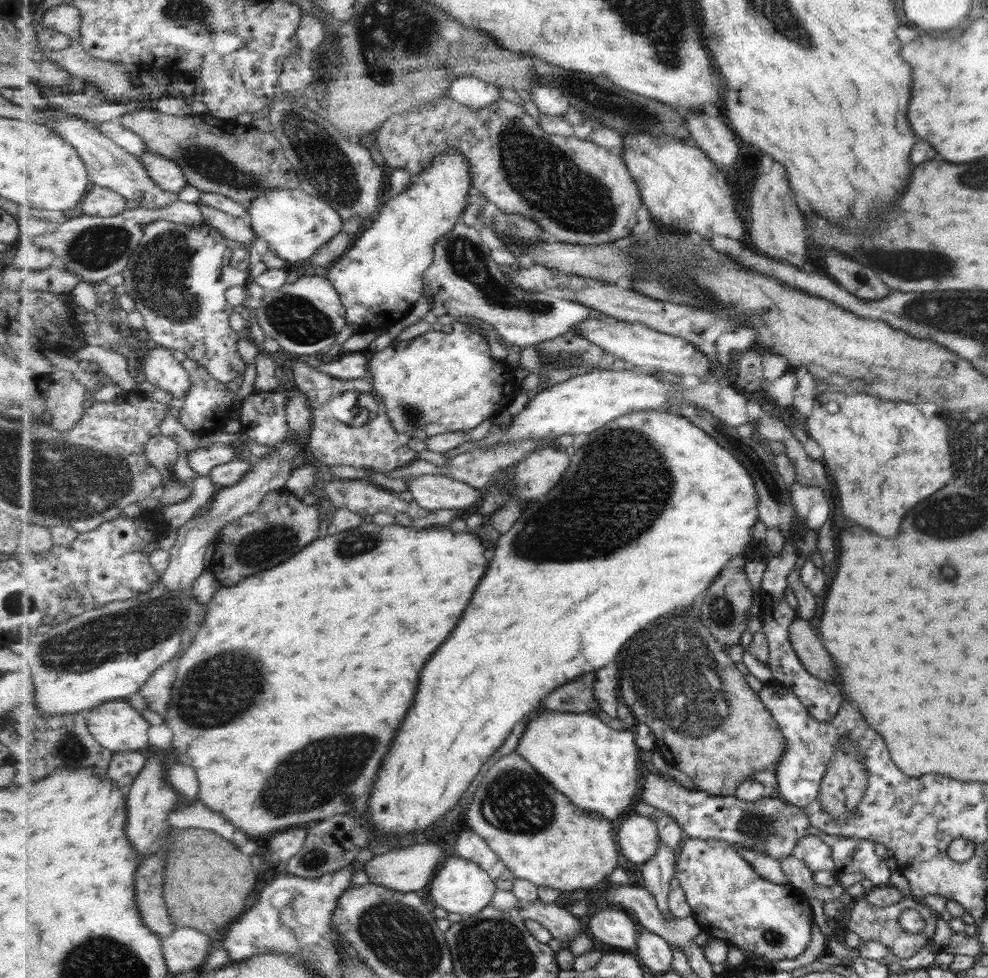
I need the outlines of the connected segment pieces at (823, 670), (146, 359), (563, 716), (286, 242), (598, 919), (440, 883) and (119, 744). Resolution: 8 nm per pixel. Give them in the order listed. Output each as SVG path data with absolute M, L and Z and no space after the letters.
M795 619L790 626L790 639L799 660L806 665L806 669L816 677L827 682L835 678L833 662L823 650L821 642L815 636L815 630L805 619Z
M156 345L146 350L141 363L141 378L171 394L172 399L186 398L192 380L182 362L173 358L172 350Z
M543 712L535 720L526 722L526 731L519 739L515 752L530 761L555 788L559 788L559 792L571 798L579 808L599 813L616 823L619 823L623 816L634 812L633 805L640 800L643 784L637 757L637 751L640 749L635 745L634 730L619 731L589 713Z
M271 189L258 194L247 207L252 229L289 265L301 264L313 257L343 228L344 220L338 210L303 189Z
M603 906L590 916L588 922L590 935L595 940L601 940L618 950L637 952L639 927L629 914Z
M457 854L448 856L435 871L430 884L432 900L436 907L445 908L449 912L456 912L462 916L476 915L489 907L498 889L491 875L475 861L467 860Z
M116 699L83 712L90 733L105 748L116 751L145 751L150 724L127 699Z

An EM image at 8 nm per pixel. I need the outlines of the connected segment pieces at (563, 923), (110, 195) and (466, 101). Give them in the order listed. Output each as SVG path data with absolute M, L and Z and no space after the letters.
M539 899L533 902L524 902L518 909L520 916L526 919L536 920L550 930L551 935L557 941L572 941L579 934L585 934L583 922L568 911L566 906L556 902L547 903Z
M93 185L82 200L82 214L103 217L117 216L127 209L128 203L126 197L111 188Z
M462 76L451 84L448 94L459 104L479 110L503 100L497 87L497 85L487 84L487 81L479 77Z

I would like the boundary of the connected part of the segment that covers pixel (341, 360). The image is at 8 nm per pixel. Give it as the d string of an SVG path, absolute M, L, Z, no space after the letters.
M348 352L329 361L329 364L317 365L313 369L345 380L365 379L370 377L370 356L364 352Z

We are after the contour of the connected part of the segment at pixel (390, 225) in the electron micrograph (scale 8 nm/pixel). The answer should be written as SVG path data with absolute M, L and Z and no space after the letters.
M453 148L438 156L425 172L414 175L414 182L408 190L391 196L383 204L371 224L360 230L351 248L329 267L327 277L334 282L349 323L357 325L359 329L376 332L383 327L391 328L399 319L407 318L410 308L424 294L425 274L435 260L434 247L442 236L449 235L454 229L469 204L469 194L473 192L471 189L473 186L467 157Z

